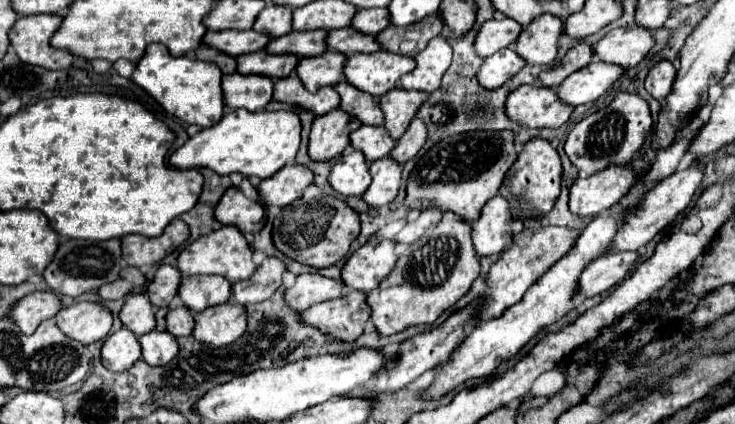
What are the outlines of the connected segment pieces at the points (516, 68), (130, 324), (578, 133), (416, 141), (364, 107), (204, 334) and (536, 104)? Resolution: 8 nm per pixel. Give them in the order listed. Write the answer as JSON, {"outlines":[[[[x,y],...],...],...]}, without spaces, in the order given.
{"outlines":[[[[501,49],[495,55],[483,59],[483,65],[477,71],[477,81],[483,89],[493,91],[515,77],[523,69],[523,65],[525,61],[521,61],[521,57],[517,57],[513,49]]],[[[145,293],[131,295],[125,301],[119,317],[121,317],[123,327],[133,331],[137,337],[155,329],[155,313],[153,313],[153,307],[149,305],[149,299]]],[[[617,93],[609,107],[589,115],[573,127],[565,141],[565,153],[583,175],[593,175],[605,169],[607,165],[629,163],[631,157],[639,151],[639,147],[645,143],[651,125],[651,111],[643,97],[635,93]]],[[[413,119],[411,125],[407,127],[407,131],[403,133],[403,137],[395,143],[395,147],[391,151],[391,157],[399,165],[403,165],[405,161],[413,159],[419,153],[419,149],[423,147],[425,139],[427,139],[427,127],[425,127],[425,123],[419,121],[419,119]]],[[[343,81],[335,87],[335,91],[341,97],[339,109],[359,119],[363,125],[381,125],[381,109],[377,109],[375,97],[365,97],[365,93],[353,89],[353,85],[345,85]]],[[[221,303],[201,313],[193,313],[193,337],[211,347],[225,347],[237,341],[247,329],[247,313],[243,305]]],[[[523,85],[509,93],[505,101],[505,115],[525,129],[561,127],[573,107],[561,105],[553,89],[541,89],[535,85]]]]}

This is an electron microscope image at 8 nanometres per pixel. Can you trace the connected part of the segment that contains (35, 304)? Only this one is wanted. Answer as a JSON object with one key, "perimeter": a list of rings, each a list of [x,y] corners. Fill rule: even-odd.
{"perimeter":[[[35,291],[15,301],[9,309],[9,317],[25,335],[29,335],[41,325],[41,321],[55,317],[59,309],[61,301],[53,291]]]}

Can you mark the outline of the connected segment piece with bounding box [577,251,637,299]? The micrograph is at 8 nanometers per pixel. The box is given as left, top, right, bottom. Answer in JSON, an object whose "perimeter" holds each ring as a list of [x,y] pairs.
{"perimeter":[[[637,251],[635,253],[617,253],[617,255],[605,255],[591,261],[585,271],[581,273],[577,281],[577,297],[589,299],[595,295],[601,295],[621,283],[627,275],[627,271],[635,265]]]}

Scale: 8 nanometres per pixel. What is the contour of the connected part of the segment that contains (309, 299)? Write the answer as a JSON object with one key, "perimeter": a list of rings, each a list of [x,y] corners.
{"perimeter":[[[305,273],[299,275],[295,285],[285,291],[285,303],[293,311],[305,311],[315,303],[341,297],[343,289],[345,285],[341,285],[339,279],[327,279],[317,273]]]}

